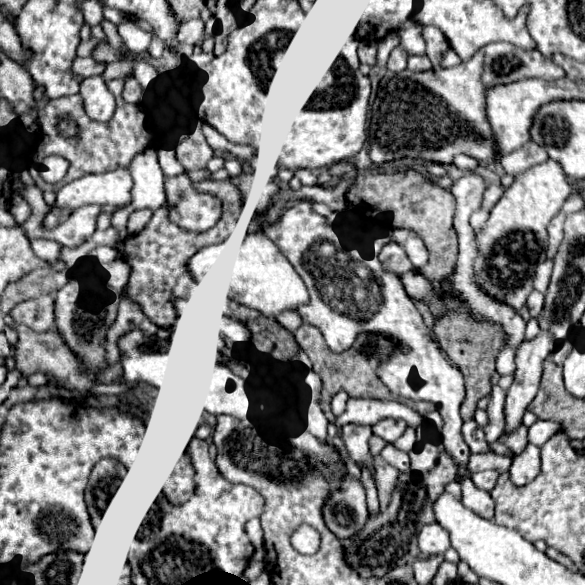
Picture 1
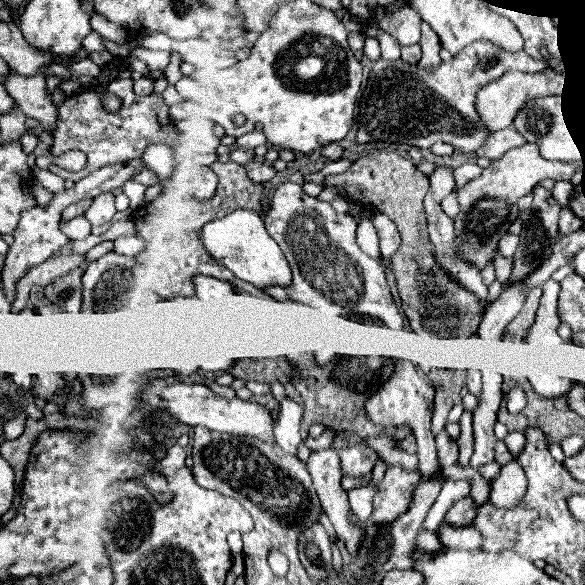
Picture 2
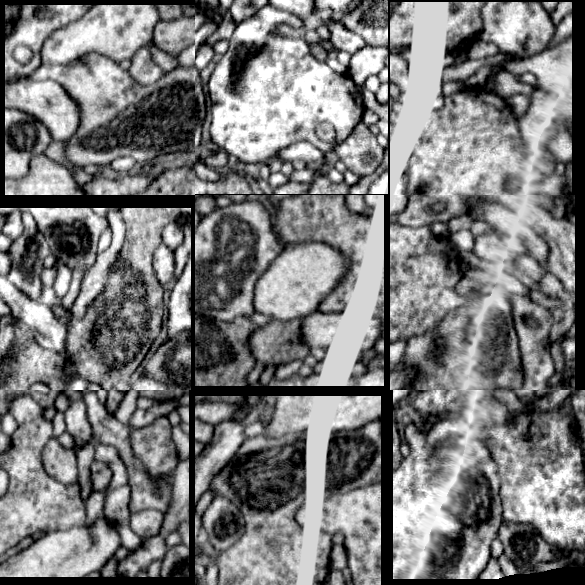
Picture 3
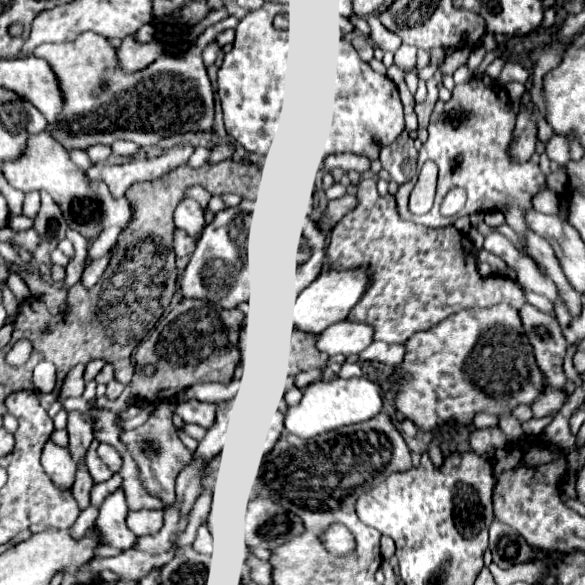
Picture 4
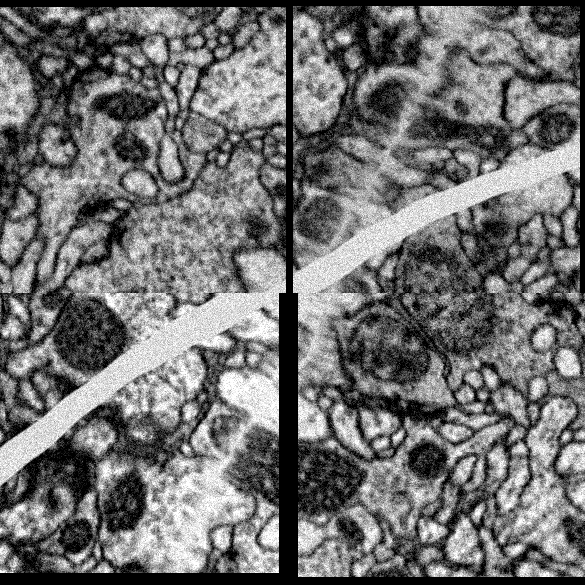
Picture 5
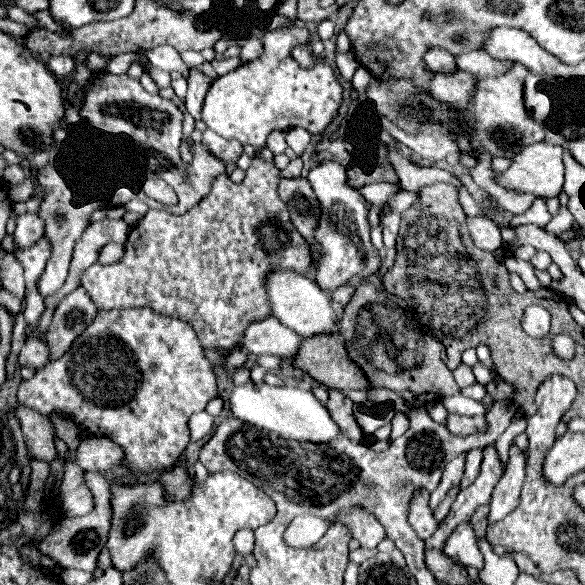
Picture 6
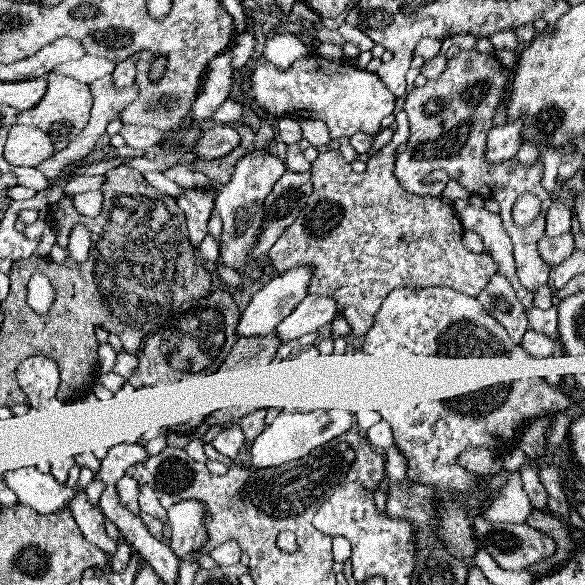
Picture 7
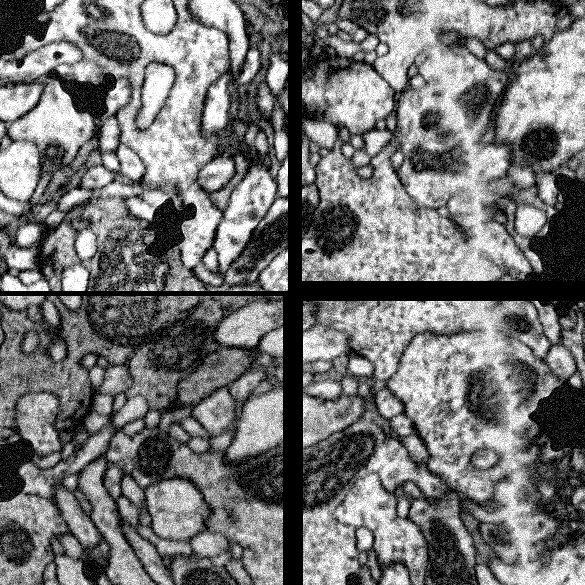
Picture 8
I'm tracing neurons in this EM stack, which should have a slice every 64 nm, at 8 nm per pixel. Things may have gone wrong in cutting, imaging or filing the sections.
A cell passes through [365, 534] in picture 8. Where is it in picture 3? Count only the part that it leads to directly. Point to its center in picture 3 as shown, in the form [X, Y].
[339, 556]

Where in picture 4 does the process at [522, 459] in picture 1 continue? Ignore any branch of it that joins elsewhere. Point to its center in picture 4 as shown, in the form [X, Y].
[56, 460]

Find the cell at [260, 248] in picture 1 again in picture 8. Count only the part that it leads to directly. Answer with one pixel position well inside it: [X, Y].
[239, 331]

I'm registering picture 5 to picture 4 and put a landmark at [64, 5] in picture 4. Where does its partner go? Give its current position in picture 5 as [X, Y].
[484, 22]

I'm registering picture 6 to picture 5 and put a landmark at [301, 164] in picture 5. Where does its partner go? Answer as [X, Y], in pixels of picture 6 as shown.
[311, 172]

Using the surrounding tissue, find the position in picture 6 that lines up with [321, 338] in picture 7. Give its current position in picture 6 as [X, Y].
[263, 367]

